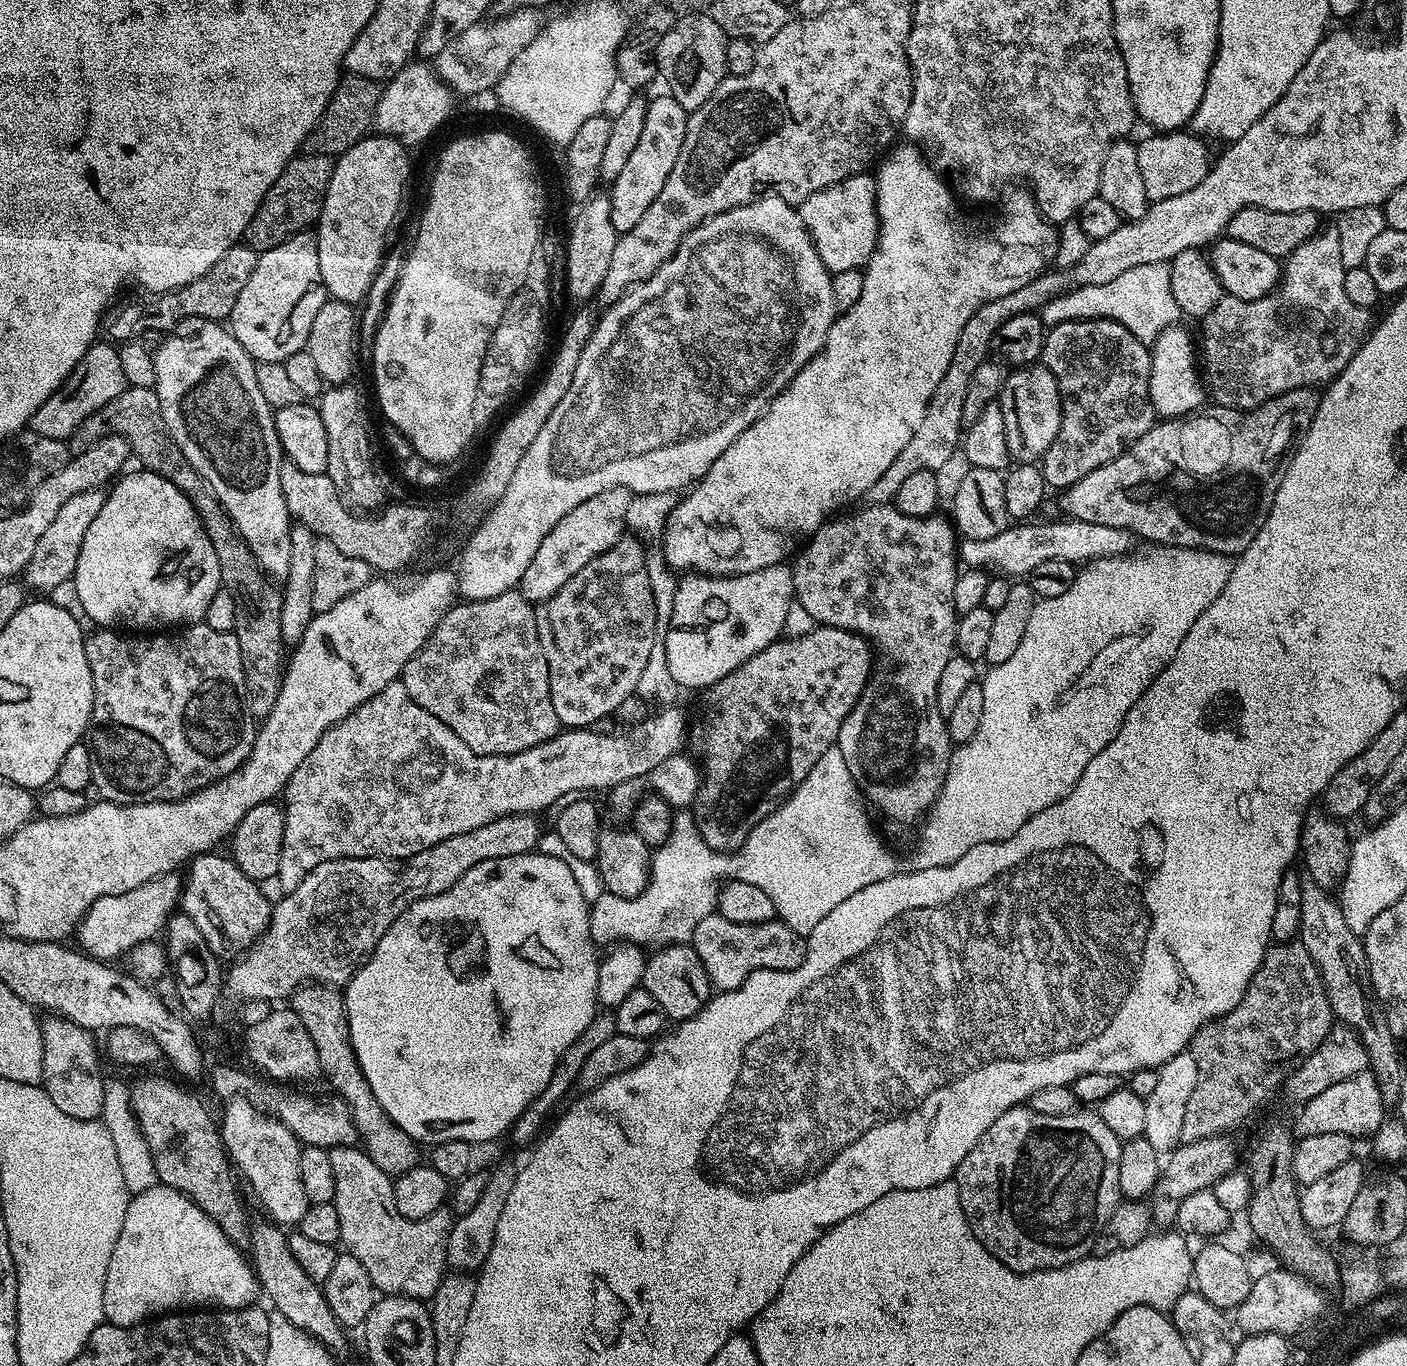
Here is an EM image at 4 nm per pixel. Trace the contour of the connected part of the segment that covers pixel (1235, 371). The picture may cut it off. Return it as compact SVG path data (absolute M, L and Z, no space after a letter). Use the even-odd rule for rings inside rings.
M1334 226L1321 227L1316 235L1302 242L1300 252L1316 252L1316 260L1292 258L1287 261L1286 267L1292 270L1292 276L1300 276L1300 282L1308 282L1308 286L1281 281L1269 296L1257 300L1222 299L1222 306L1218 306L1218 322L1244 336L1244 342L1248 340L1248 348L1268 350L1268 356L1274 360L1284 360L1276 364L1276 374L1280 374L1282 366L1288 366L1290 360L1290 366L1296 364L1302 368L1302 376L1242 378L1242 354L1214 354L1214 346L1210 346L1210 320L1201 319L1198 324L1198 356L1202 361L1202 380L1213 405L1247 410L1295 388L1327 386L1364 344L1370 331L1370 312L1362 306L1354 306L1342 287L1345 269L1342 266L1342 250L1338 247L1338 230Z

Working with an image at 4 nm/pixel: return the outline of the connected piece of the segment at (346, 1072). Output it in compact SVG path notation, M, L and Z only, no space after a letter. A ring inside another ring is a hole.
M301 983L290 997L290 1007L306 1025L306 1031L310 1033L310 1038L318 1049L318 1062L323 1079L328 1079L328 1084L332 1087L329 1089L346 1102L354 1118L359 1143L374 1162L374 1166L378 1166L378 1170L393 1178L416 1167L417 1141L408 1137L390 1119L386 1110L378 1106L378 1098L374 1098L374 1090L370 1090L370 1082L366 1082L362 1074L362 1066L354 1054L354 1046L350 1038L350 1022L346 1014L343 991L331 984Z

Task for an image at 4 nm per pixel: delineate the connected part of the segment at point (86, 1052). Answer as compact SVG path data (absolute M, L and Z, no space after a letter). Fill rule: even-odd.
M52 1014L48 1018L40 1025L44 1043L42 1087L46 1094L50 1094L50 1102L54 1102L62 1114L70 1114L70 1118L79 1120L101 1119L106 1077L100 1073L100 1060L96 1057L96 1044L92 1041L93 1033L64 1016Z

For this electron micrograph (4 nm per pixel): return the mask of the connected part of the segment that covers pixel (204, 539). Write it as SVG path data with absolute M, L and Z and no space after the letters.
M139 470L121 475L119 479L111 485L112 490L107 491L102 510L90 522L90 530L86 530L86 539L82 542L82 550L78 554L78 566L76 567L75 581L78 586L78 598L82 601L82 610L86 610L88 620L93 625L99 626L104 630L148 630L151 624L176 624L175 626L187 626L203 621L206 614L206 606L210 606L210 598L214 598L216 591L222 587L220 583L220 567L218 566L218 554L214 554L214 546L206 534L200 515L196 513L196 507L190 502L174 482L166 482L158 474L147 470Z

